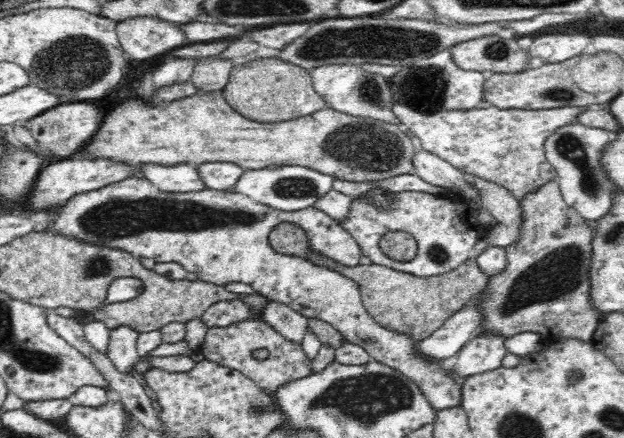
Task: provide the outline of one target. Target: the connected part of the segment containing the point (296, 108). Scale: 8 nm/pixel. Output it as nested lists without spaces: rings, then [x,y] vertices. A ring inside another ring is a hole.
[[[259,57],[233,67],[223,96],[232,109],[260,123],[296,119],[328,107],[327,101],[314,89],[308,70],[279,57]]]

